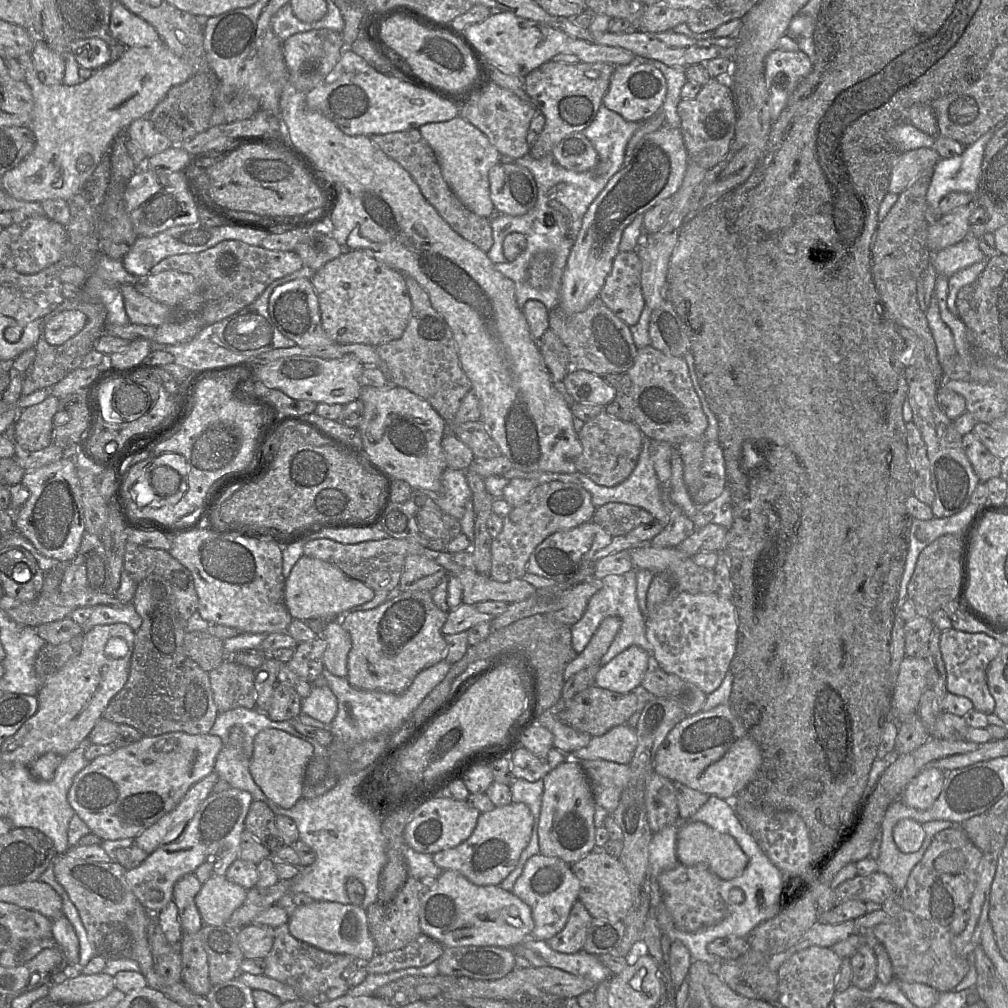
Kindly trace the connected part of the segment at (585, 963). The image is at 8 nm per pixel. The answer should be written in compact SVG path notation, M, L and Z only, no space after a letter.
M527 938L520 946L541 956L548 966L587 978L595 986L612 975L610 970L601 963L598 955L589 954L584 950L570 954L561 953L553 950L546 941L533 938Z

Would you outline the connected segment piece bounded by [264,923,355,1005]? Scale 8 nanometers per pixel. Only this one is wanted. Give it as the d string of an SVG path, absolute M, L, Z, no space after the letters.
M285 923L274 929L273 946L264 960L265 976L291 986L299 999L319 1005L347 994L350 988L342 978L342 972L355 959L347 954L325 952L296 939Z

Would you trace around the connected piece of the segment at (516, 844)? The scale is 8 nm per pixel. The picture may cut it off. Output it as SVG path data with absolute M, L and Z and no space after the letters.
M511 803L481 813L472 835L455 848L433 855L434 863L443 871L454 870L476 885L499 885L517 866L523 850L528 846L534 818L524 803Z

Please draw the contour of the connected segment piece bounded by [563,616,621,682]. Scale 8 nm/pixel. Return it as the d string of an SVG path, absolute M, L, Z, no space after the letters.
M606 617L601 622L585 649L567 665L563 675L564 681L566 682L579 671L599 663L601 657L608 651L620 626L621 619L619 617Z

